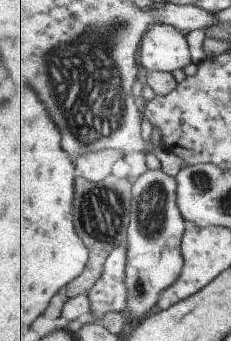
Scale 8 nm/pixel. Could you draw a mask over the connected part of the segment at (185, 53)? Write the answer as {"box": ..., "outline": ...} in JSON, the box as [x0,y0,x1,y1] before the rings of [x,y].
{"box":[143,22,191,72],"outline":[[[165,22],[159,23],[143,39],[143,64],[153,71],[175,72],[191,64],[191,46],[186,33]]]}

